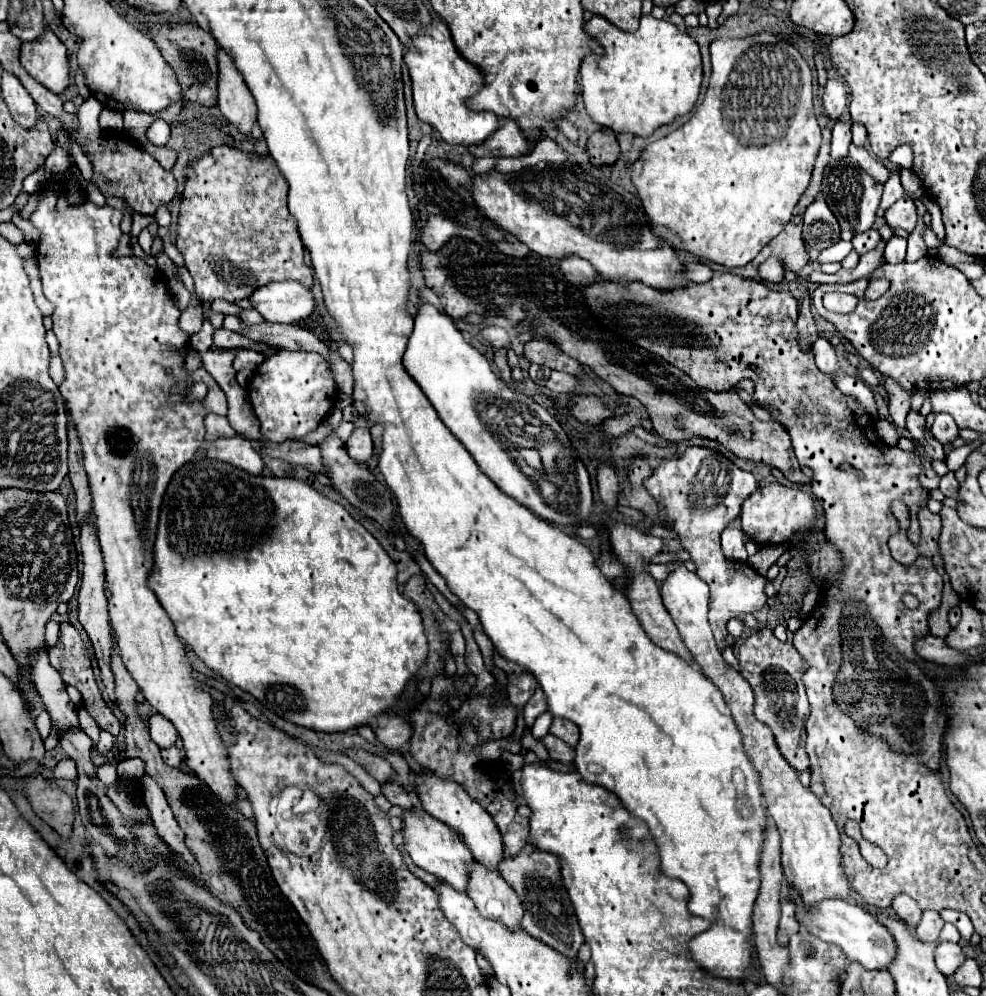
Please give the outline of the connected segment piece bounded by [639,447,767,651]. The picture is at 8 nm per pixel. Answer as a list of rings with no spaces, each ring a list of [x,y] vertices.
[[[687,447],[687,451],[681,457],[663,461],[653,471],[653,475],[645,479],[643,485],[657,501],[659,513],[655,519],[643,515],[639,531],[647,533],[649,527],[661,525],[659,521],[663,521],[677,533],[681,547],[691,555],[691,561],[697,567],[695,573],[711,589],[709,621],[715,633],[717,647],[719,651],[723,651],[725,647],[729,647],[727,621],[741,613],[755,613],[767,603],[767,579],[755,573],[751,567],[747,567],[747,563],[725,559],[719,545],[719,535],[729,523],[733,523],[739,517],[741,505],[757,489],[757,481],[751,473],[739,469],[721,453],[715,453],[705,447]]]

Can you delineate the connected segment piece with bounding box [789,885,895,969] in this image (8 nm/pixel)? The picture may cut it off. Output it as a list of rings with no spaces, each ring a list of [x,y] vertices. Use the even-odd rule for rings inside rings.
[[[789,885],[789,899],[797,907],[795,917],[797,917],[799,925],[805,927],[811,935],[815,935],[827,943],[839,945],[849,961],[859,961],[865,969],[887,967],[893,961],[895,941],[893,941],[891,933],[871,913],[867,913],[859,905],[849,903],[849,901],[839,901],[839,899],[827,899],[827,901],[821,901],[819,905],[803,905],[803,901],[793,885]]]

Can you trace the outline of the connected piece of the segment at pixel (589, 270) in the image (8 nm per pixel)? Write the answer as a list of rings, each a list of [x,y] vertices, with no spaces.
[[[563,257],[563,261],[559,261],[559,267],[567,281],[571,281],[573,285],[589,285],[599,277],[591,263],[579,257]]]

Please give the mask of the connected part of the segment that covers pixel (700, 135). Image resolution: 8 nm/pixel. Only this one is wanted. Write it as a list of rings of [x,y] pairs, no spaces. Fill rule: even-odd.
[[[759,33],[745,39],[715,39],[711,43],[711,65],[713,65],[713,73],[711,73],[709,89],[705,93],[703,103],[683,127],[679,127],[671,135],[643,149],[637,161],[641,165],[641,173],[639,173],[639,179],[633,181],[633,185],[641,197],[641,205],[643,205],[643,211],[647,213],[647,221],[651,221],[651,229],[655,229],[655,235],[659,237],[659,241],[663,241],[665,245],[671,245],[671,249],[675,251],[685,251],[685,253],[691,253],[693,257],[703,257],[707,261],[713,259],[715,263],[725,267],[743,267],[791,221],[793,209],[811,181],[813,163],[821,145],[821,131],[813,113],[811,69],[793,45],[769,33]]]

